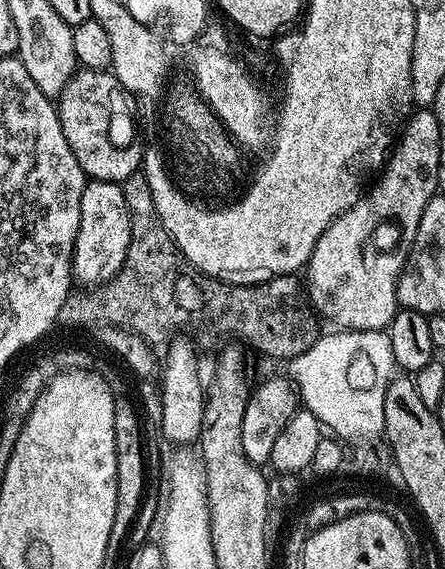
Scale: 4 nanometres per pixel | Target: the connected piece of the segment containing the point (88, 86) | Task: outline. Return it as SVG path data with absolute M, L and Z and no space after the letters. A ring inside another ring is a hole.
M79 68L73 76L66 80L65 87L62 88L62 92L56 98L56 108L60 127L64 131L64 139L68 141L72 155L76 155L76 163L80 163L80 167L85 171L87 178L121 183L128 179L128 175L139 172L140 164L132 151L136 117L132 112L132 105L128 100L126 90L114 78L113 72Z

